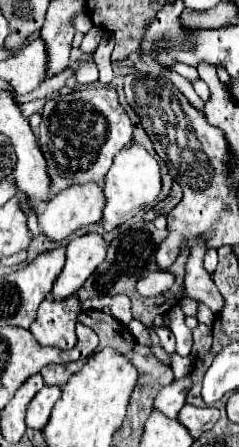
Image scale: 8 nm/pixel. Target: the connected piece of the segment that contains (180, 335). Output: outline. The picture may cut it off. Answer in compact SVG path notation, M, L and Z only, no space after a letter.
M177 304L168 313L170 317L170 330L176 339L176 352L180 356L188 356L193 345L192 331L185 324L185 314Z

